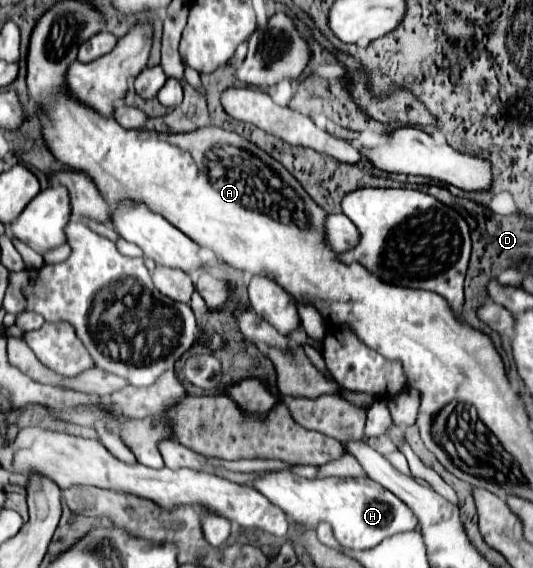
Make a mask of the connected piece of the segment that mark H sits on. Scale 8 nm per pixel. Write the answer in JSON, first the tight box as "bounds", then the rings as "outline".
{"bounds":[251,471,417,551],"outline":[[[265,471],[251,484],[273,505],[281,507],[291,521],[301,521],[307,527],[317,527],[319,521],[327,521],[333,527],[333,535],[343,549],[363,551],[379,545],[383,539],[411,531],[417,525],[413,511],[393,493],[377,485],[373,479],[305,479],[288,471]]]}

